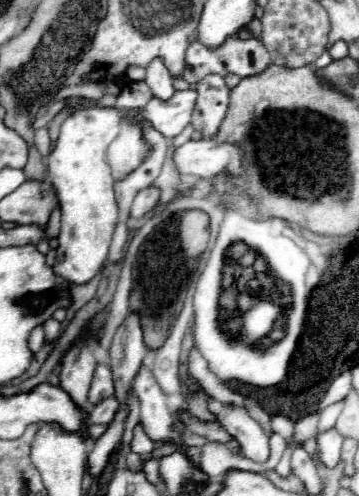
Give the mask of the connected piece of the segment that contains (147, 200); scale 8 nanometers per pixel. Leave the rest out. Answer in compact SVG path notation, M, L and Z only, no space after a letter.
M145 188L145 190L141 190L141 192L135 196L135 200L133 200L131 216L133 216L133 218L143 218L143 216L147 216L147 214L155 208L157 200L159 200L159 190L157 190L157 188Z

